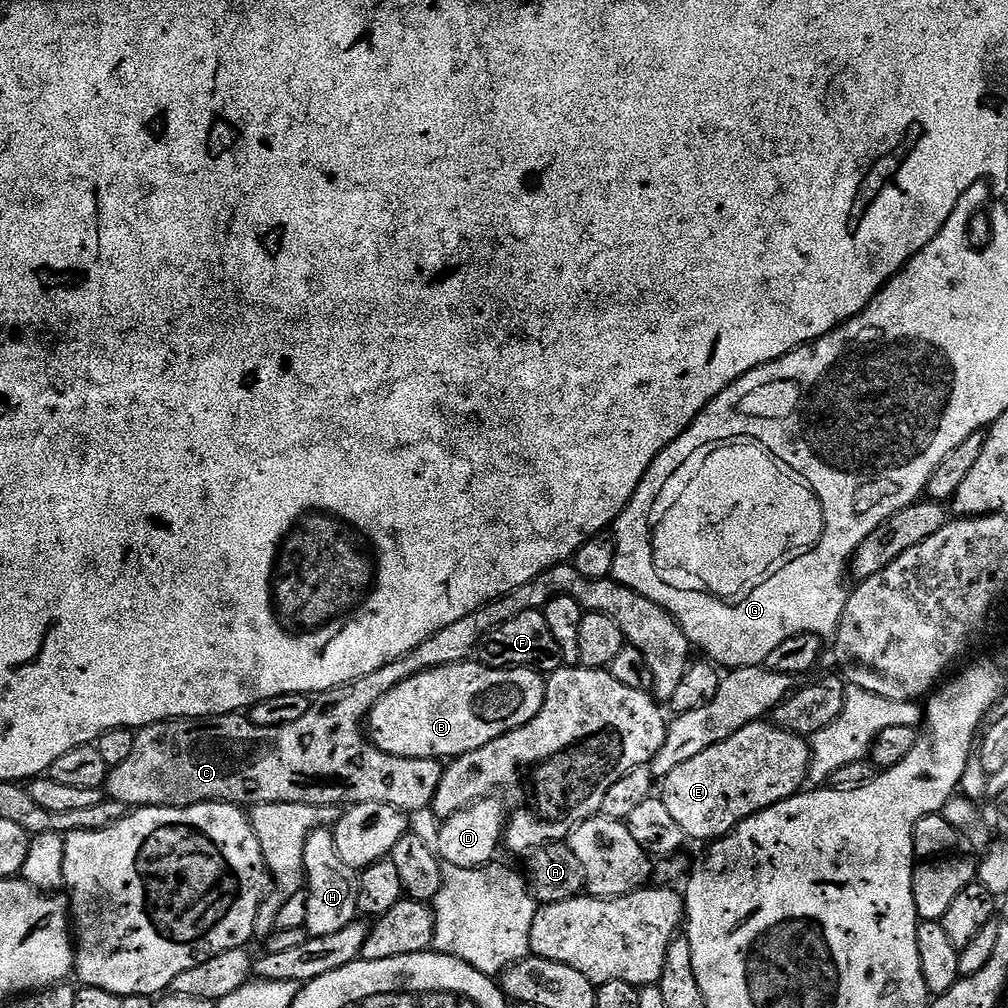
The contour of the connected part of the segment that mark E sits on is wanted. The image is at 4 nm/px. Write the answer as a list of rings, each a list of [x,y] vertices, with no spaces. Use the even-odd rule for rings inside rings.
[[[763,719],[750,726],[742,726],[742,730],[738,730],[738,734],[730,734],[726,742],[718,742],[718,746],[710,746],[710,750],[702,750],[702,754],[690,758],[690,762],[682,762],[678,770],[670,770],[670,774],[662,780],[664,784],[662,799],[666,810],[670,810],[674,822],[682,826],[685,837],[689,841],[715,842],[746,818],[797,795],[805,787],[808,767],[811,764],[812,750],[805,737],[787,732],[785,728]]]

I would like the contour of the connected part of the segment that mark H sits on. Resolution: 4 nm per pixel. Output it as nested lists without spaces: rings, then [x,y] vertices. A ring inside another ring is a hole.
[[[331,827],[315,828],[306,838],[304,851],[304,874],[306,877],[306,922],[309,936],[338,934],[357,919],[360,907],[360,882],[357,869],[346,866],[338,855],[338,842],[334,842]]]

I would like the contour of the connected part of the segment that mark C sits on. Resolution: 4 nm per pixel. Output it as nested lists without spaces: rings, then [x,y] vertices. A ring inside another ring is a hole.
[[[423,644],[401,660],[382,666],[382,670],[374,670],[374,674],[366,674],[354,682],[319,693],[318,702],[313,703],[312,708],[306,710],[306,715],[298,718],[298,722],[290,722],[290,726],[256,726],[244,714],[181,718],[150,724],[136,732],[130,758],[126,758],[122,766],[109,771],[107,795],[120,804],[136,808],[189,808],[209,802],[237,806],[270,802],[351,806],[362,802],[382,802],[405,814],[431,808],[434,794],[444,777],[445,765],[426,758],[406,758],[378,750],[362,727],[372,707],[391,688],[433,667],[430,649],[428,644]],[[148,772],[152,772],[153,778],[160,780],[160,784],[152,784]]]

